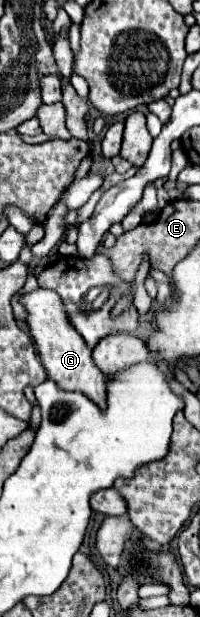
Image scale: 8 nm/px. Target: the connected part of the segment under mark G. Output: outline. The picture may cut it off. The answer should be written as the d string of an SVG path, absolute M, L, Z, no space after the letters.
M38 287L36 291L24 293L20 297L20 303L24 305L28 317L26 323L30 327L30 335L36 343L38 355L42 359L42 365L46 367L46 373L52 381L56 381L62 389L80 389L86 393L86 397L92 397L100 407L106 405L106 377L92 361L92 349L86 345L82 335L72 327L70 317L66 313L66 307L60 299L60 295L52 289Z

